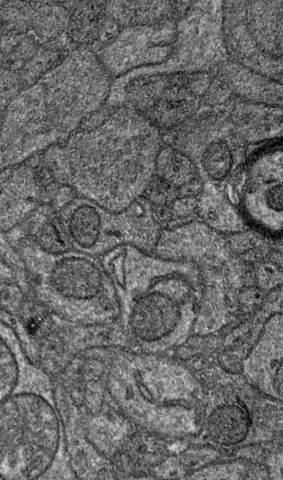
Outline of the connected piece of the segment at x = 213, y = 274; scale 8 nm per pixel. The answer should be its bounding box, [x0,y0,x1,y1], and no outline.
[153,219,247,336]

